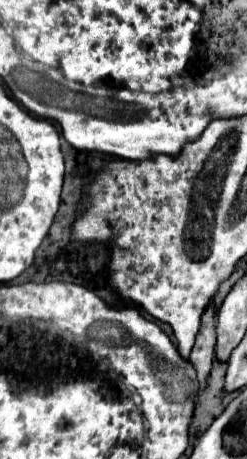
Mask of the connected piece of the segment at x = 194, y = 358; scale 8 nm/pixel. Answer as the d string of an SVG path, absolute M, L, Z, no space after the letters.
M209 302L209 306L203 312L203 318L201 318L201 330L197 334L195 346L189 356L189 360L197 368L201 388L205 386L205 378L207 378L213 358L215 358L215 328L217 328L217 306L215 306L215 302Z

